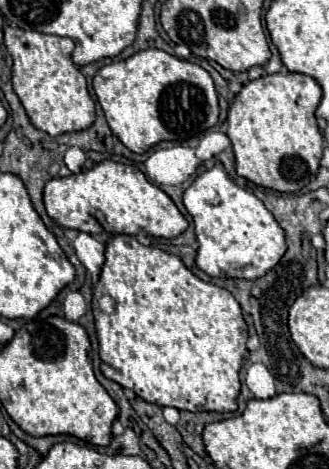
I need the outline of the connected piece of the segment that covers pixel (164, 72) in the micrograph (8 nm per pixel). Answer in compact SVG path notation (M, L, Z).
M160 49L138 51L132 57L104 65L92 81L98 103L104 109L106 121L112 133L134 153L146 153L152 145L160 141L186 141L202 135L206 129L214 127L218 121L218 95L214 91L214 81L206 69L196 63L178 59Z

